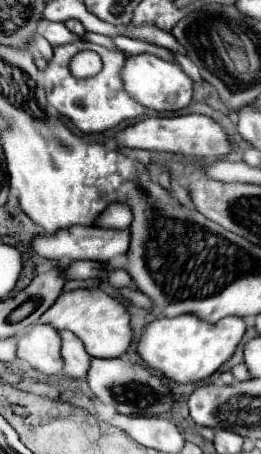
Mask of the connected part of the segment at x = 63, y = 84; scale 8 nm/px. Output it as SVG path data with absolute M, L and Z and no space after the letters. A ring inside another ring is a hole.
M71 42L71 44L63 44L63 46L55 46L53 48L55 56L53 60L47 64L45 68L45 92L47 92L47 102L61 114L67 116L81 132L89 134L89 132L103 132L109 128L115 128L117 124L125 122L125 120L135 120L141 118L145 114L145 108L125 90L123 80L121 80L121 70L123 70L123 62L125 56L121 52L115 50L107 50L103 46L91 44L91 42ZM81 50L93 50L101 56L103 60L103 70L91 78L75 78L69 72L69 62L71 58L81 52Z

